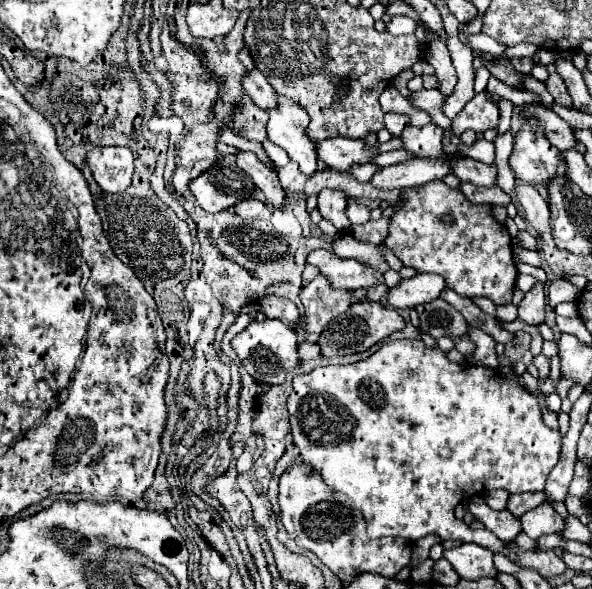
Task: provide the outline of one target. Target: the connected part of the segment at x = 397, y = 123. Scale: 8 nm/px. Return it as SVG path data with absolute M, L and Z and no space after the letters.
M386 114L386 128L392 136L400 136L400 132L408 126L408 116L400 114Z

